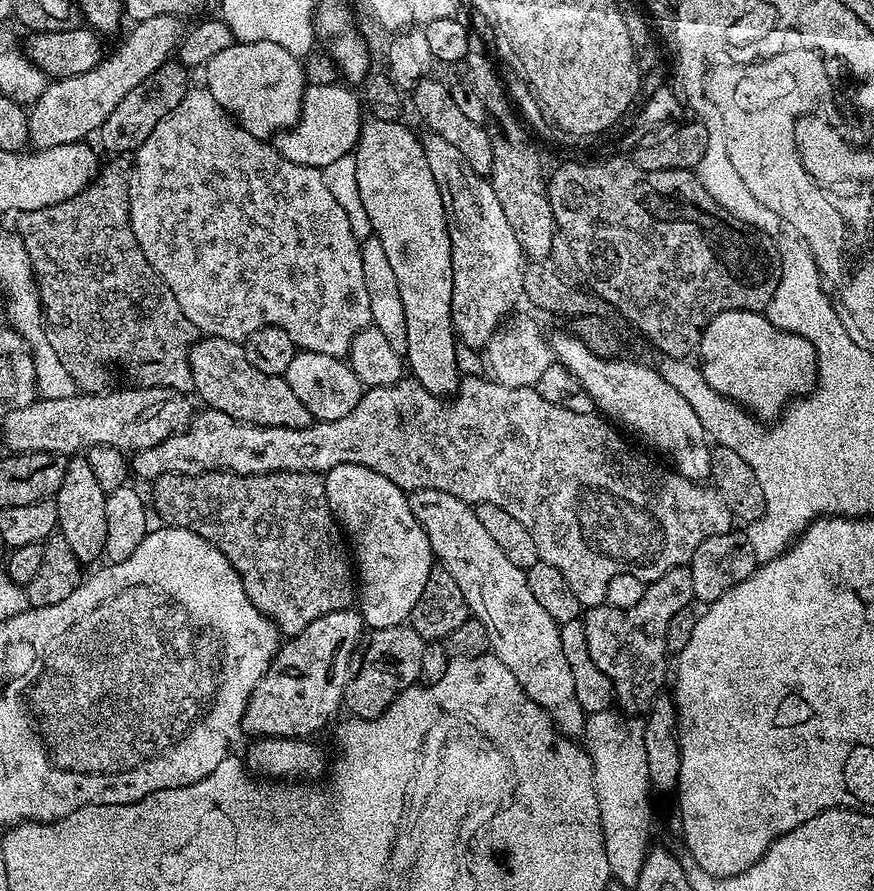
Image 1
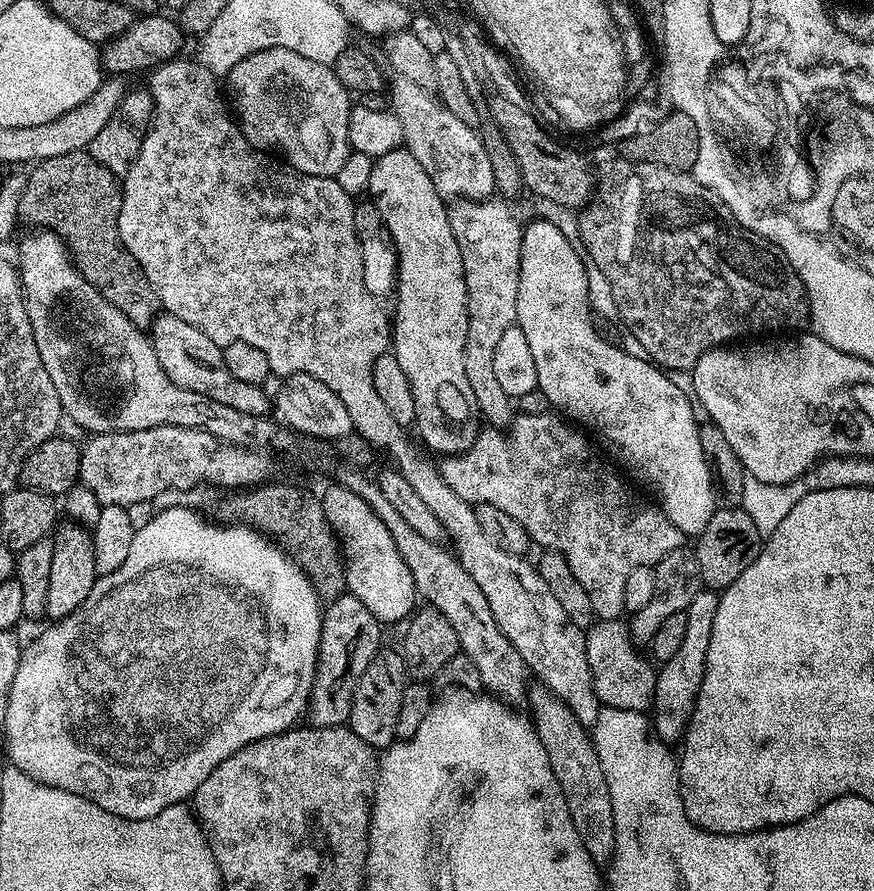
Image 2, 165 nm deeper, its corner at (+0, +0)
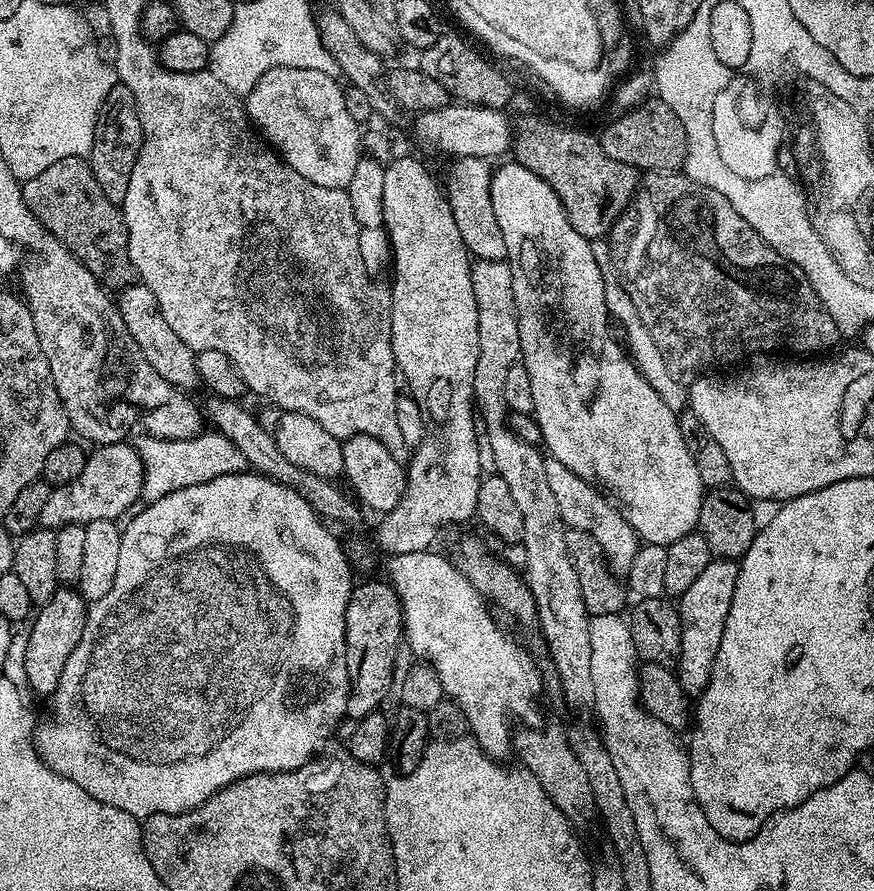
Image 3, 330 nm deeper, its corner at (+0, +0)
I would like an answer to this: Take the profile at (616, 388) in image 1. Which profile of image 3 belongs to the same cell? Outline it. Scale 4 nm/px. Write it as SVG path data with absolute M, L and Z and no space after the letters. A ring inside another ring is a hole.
M515 162L504 164L501 168L497 167L492 173L492 201L494 202L494 214L498 218L498 226L504 235L506 242L506 254L508 255L507 263L512 267L512 281L514 282L514 306L518 314L518 338L520 339L520 360L526 366L526 374L530 374L530 391L534 393L534 410L532 416L538 426L541 427L541 438L543 447L546 449L547 455L551 459L562 462L562 466L566 466L566 470L574 470L574 474L578 478L582 478L587 484L594 484L601 492L607 494L620 509L620 513L626 518L626 522L630 522L630 526L640 537L641 541L646 544L663 544L665 546L677 542L678 538L683 535L690 534L697 531L700 523L700 511L702 510L702 502L706 495L706 489L702 478L698 478L698 466L694 466L694 458L690 458L690 450L686 450L686 442L682 442L682 430L680 429L680 422L677 413L670 410L670 406L666 406L666 402L662 402L662 398L658 398L658 390L654 390L654 386L650 386L650 382L646 382L646 378L636 369L636 361L632 359L631 355L622 347L621 341L615 340L612 337L612 332L608 329L610 325L610 313L606 306L606 290L604 289L604 282L606 273L600 269L600 264L596 261L596 252L593 245L586 238L582 238L582 234L578 234L578 230L574 230L574 226L570 226L570 218L566 218L566 210L562 210L562 202L558 198L558 194L554 194L554 190L550 190L550 186L546 186L546 182L542 182L542 178L538 178L538 174L534 174L530 170L526 170L524 166Z

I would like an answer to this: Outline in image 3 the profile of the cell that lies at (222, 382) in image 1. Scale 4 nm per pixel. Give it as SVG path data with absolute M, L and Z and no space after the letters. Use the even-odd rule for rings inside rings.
M135 283L128 288L121 288L118 292L118 303L122 322L126 322L126 330L130 330L134 342L138 342L138 350L142 350L142 355L146 357L146 362L166 378L175 388L192 390L195 384L201 383L200 369L196 367L196 353L178 334L174 334L174 329L168 325L166 318L162 318L162 310L158 306L158 298L154 298L154 290L147 288L145 284Z

